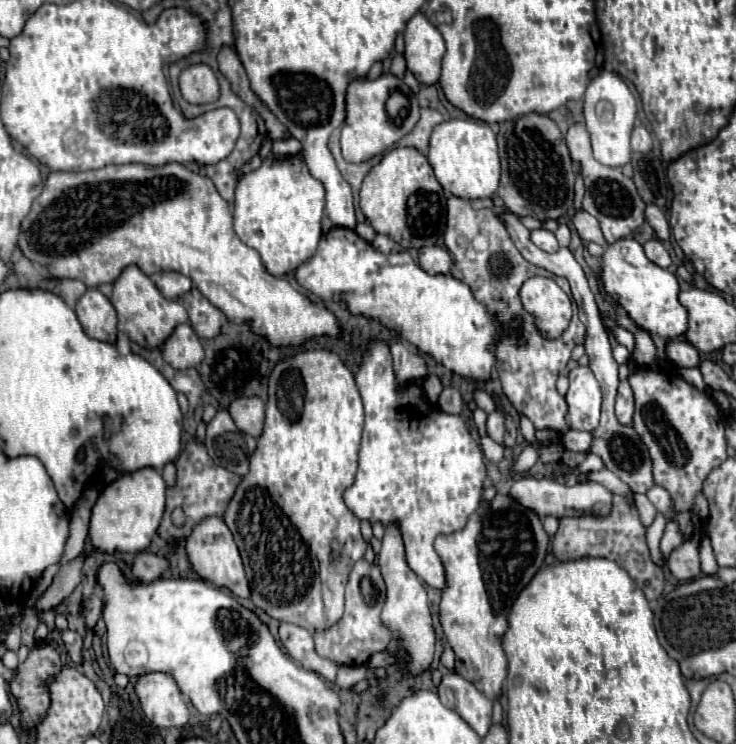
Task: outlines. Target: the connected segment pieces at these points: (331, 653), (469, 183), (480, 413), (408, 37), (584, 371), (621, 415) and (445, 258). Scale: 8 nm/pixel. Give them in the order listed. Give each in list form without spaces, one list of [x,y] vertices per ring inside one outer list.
[[[367,560],[355,562],[355,566],[349,574],[347,590],[345,590],[345,614],[343,614],[343,618],[339,620],[339,624],[331,626],[329,630],[313,634],[317,654],[321,658],[333,660],[341,666],[355,666],[355,664],[367,662],[371,654],[385,650],[393,636],[383,626],[383,622],[379,618],[383,602],[385,602],[385,582],[381,578],[377,564],[369,564]]]
[[[479,120],[441,122],[441,126],[435,126],[431,134],[431,146],[427,158],[443,190],[451,192],[453,196],[467,200],[489,198],[495,194],[499,186],[501,166],[499,166],[497,142],[493,130],[485,122]]]
[[[477,408],[473,412],[472,417],[473,417],[474,424],[478,430],[479,436],[480,437],[486,436],[487,435],[487,430],[486,430],[487,414],[480,408]]]
[[[423,12],[413,14],[405,28],[405,60],[407,68],[421,84],[437,84],[445,40],[441,32],[427,20]]]
[[[577,366],[569,372],[569,424],[573,430],[593,432],[599,426],[601,414],[601,386],[589,366]]]
[[[623,380],[619,384],[617,392],[617,402],[615,402],[615,414],[621,424],[631,426],[633,422],[633,412],[635,412],[635,402],[633,402],[633,390],[629,386],[629,380]]]
[[[423,246],[419,248],[419,266],[429,274],[449,274],[451,256],[443,246]]]

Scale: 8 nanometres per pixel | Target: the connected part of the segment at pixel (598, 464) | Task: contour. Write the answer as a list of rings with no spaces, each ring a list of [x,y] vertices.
[[[589,453],[587,454],[584,461],[580,465],[578,465],[578,467],[575,470],[577,472],[583,473],[583,472],[588,472],[588,471],[601,470],[604,467],[605,465],[599,456],[593,453]]]

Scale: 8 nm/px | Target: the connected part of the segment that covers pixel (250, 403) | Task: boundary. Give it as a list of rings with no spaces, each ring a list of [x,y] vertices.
[[[259,396],[237,398],[229,404],[229,414],[235,426],[253,438],[257,438],[263,430],[263,422],[265,422],[263,410],[265,410],[265,404]]]

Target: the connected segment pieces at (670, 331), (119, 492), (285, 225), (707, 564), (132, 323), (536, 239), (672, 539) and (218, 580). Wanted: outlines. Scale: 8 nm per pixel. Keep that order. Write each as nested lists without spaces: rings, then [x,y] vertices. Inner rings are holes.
[[[623,238],[605,248],[601,256],[601,284],[607,296],[623,306],[627,316],[641,330],[665,340],[679,338],[687,330],[687,310],[677,300],[679,284],[675,274],[653,264],[637,240]]]
[[[141,468],[131,474],[121,474],[97,498],[91,514],[89,538],[101,552],[143,552],[159,530],[165,512],[165,482],[153,468]]]
[[[265,158],[263,164],[245,174],[237,188],[235,188],[235,202],[233,202],[233,228],[241,242],[249,248],[255,248],[261,256],[263,266],[273,276],[285,276],[297,266],[301,266],[309,256],[313,256],[317,242],[321,238],[321,216],[325,206],[325,190],[319,180],[315,180],[301,158]]]
[[[703,538],[703,540],[701,540],[699,556],[701,556],[701,570],[703,570],[703,574],[707,574],[707,576],[717,574],[719,566],[717,566],[717,560],[715,560],[713,548],[711,548],[711,544],[709,544],[709,538]]]
[[[127,266],[119,274],[119,278],[113,284],[111,302],[117,310],[119,330],[145,348],[161,346],[163,340],[173,332],[173,328],[177,324],[189,322],[189,316],[187,316],[187,310],[183,308],[183,304],[179,300],[167,300],[157,290],[157,286],[151,282],[151,278],[145,272],[141,272],[137,266]]]
[[[545,228],[531,230],[531,240],[533,240],[533,244],[535,244],[537,248],[541,248],[541,250],[545,250],[545,252],[549,252],[549,254],[553,254],[553,252],[559,250],[559,242],[555,240],[553,232],[549,232],[549,230],[545,230]]]
[[[669,518],[667,526],[665,526],[665,534],[661,538],[661,554],[663,554],[663,558],[667,560],[667,556],[673,552],[673,548],[681,546],[681,542],[685,542],[685,536],[681,534],[679,524],[673,518]]]
[[[209,516],[209,518],[201,520],[193,528],[193,532],[187,536],[185,550],[187,550],[187,556],[189,556],[189,562],[191,562],[193,570],[201,578],[211,580],[219,588],[227,588],[231,594],[235,594],[239,598],[249,598],[249,582],[245,578],[245,570],[243,570],[243,564],[241,564],[241,556],[239,556],[239,550],[237,550],[235,540],[233,540],[233,534],[225,526],[223,518]]]

